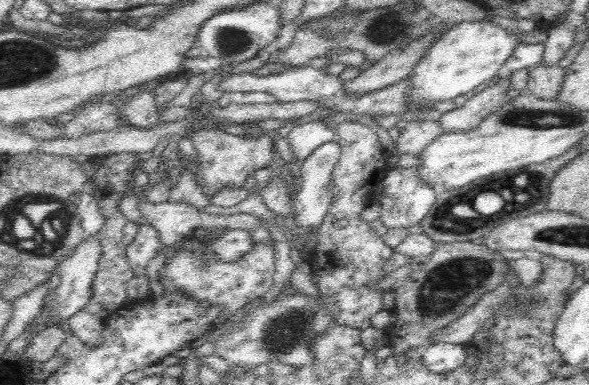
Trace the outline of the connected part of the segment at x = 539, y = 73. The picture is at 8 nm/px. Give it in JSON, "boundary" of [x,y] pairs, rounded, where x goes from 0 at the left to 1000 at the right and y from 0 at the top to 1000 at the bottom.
{"boundary":[[[919,169],[898,177],[893,234],[919,257],[941,257],[958,203],[958,179],[947,169]]]}

